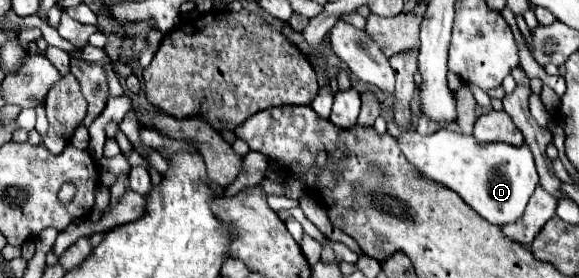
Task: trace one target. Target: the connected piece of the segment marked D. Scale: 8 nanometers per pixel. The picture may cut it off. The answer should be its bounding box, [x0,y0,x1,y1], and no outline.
[397,129,539,225]

